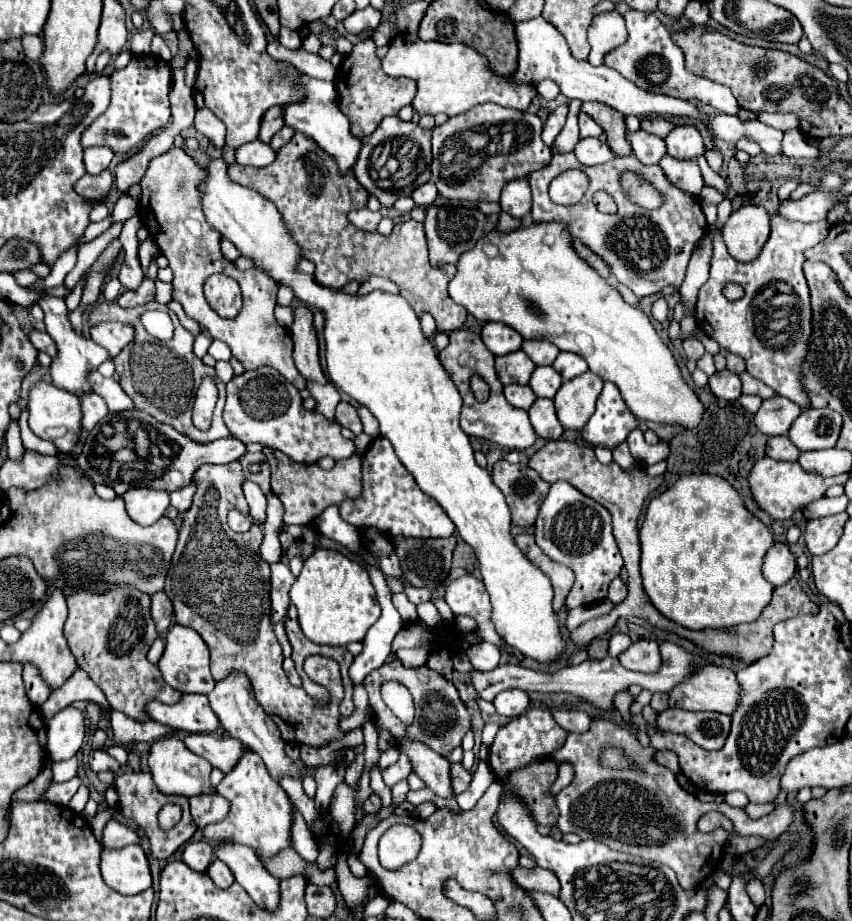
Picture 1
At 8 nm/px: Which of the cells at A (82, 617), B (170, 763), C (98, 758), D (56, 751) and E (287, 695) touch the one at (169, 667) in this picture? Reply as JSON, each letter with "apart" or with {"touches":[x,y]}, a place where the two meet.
{"A":{"touches":[166,682]},"B":"apart","C":"apart","D":"apart","E":{"touches":[195,632]}}

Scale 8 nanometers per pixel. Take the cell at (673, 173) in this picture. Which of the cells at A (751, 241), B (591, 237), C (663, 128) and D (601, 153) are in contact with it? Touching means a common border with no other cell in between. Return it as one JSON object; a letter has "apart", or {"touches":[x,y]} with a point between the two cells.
{"A":"apart","B":{"touches":[674,184]},"C":"apart","D":"apart"}

